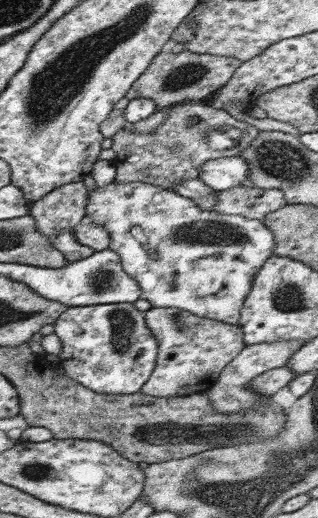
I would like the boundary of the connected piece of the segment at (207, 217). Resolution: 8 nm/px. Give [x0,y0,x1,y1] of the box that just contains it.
[85,181,274,324]

